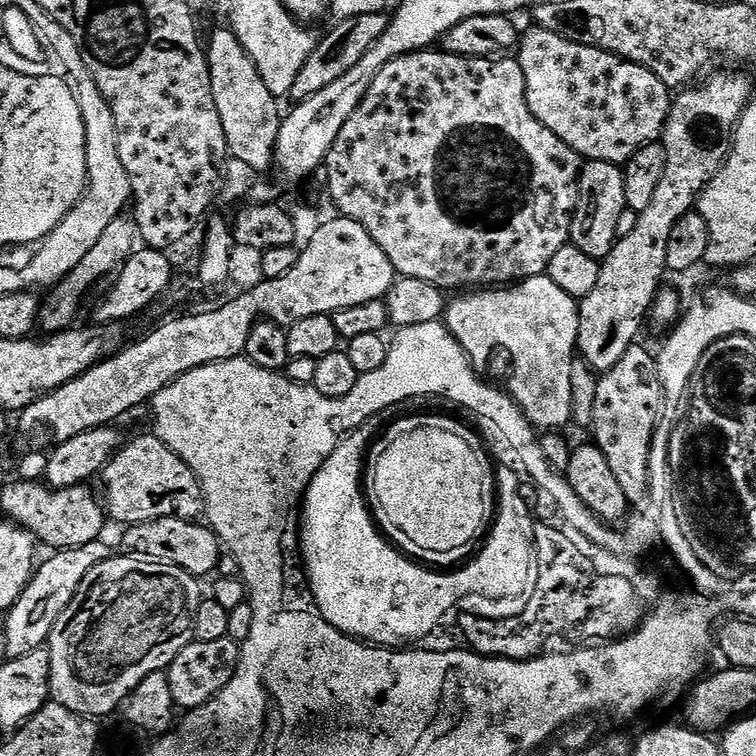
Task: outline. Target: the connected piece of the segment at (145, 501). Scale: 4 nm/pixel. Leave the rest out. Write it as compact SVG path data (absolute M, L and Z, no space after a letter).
M154 434L136 436L129 444L127 441L119 452L113 452L112 459L104 467L103 480L103 507L120 526L141 524L158 518L199 521L205 515L203 490L192 467Z

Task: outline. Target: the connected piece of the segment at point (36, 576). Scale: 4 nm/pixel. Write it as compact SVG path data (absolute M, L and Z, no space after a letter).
M95 540L86 546L53 551L49 556L52 557L45 564L43 561L33 571L26 590L22 590L18 602L14 602L14 606L9 608L3 617L3 620L5 619L4 648L8 651L9 657L25 656L47 645L50 634L54 630L54 622L58 622L62 610L70 606L82 578L86 578L86 574L90 574L94 566L109 559L110 551L108 552L104 542Z

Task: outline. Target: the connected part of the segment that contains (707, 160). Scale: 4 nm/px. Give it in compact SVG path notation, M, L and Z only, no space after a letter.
M724 71L728 72L720 72L717 76L710 77L705 84L697 83L681 91L673 99L672 108L668 111L668 121L664 123L662 143L666 150L666 170L662 174L662 182L658 182L658 191L650 201L650 206L646 206L646 210L637 215L632 233L619 237L608 257L601 263L594 290L590 290L590 294L579 301L580 329L576 339L578 356L597 374L610 371L614 362L618 362L618 358L622 358L622 354L626 354L626 350L637 343L639 336L636 335L639 334L640 327L645 327L650 306L657 290L662 286L663 280L660 279L666 276L666 250L670 243L670 233L674 231L678 218L697 207L704 187L720 173L720 168L732 150L736 124L753 99L752 84L746 77L736 73L739 71Z

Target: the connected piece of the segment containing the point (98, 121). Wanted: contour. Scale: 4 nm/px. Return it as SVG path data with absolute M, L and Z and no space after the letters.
M106 98L96 100L79 100L82 118L86 126L86 162L88 163L88 182L80 201L58 222L58 226L49 236L39 241L34 257L27 261L30 274L26 274L29 290L51 289L53 284L66 278L78 262L93 249L98 238L124 212L132 195L132 180L126 174L126 166L122 166L122 158L118 158L118 138L114 126L114 114L106 102Z

